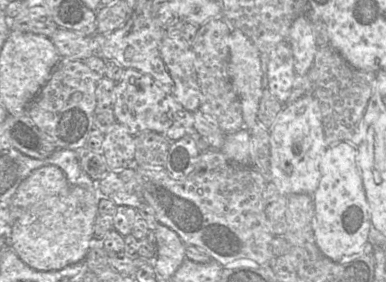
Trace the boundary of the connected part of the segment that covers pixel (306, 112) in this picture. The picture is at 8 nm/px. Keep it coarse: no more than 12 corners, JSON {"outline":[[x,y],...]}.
{"outline":[[313,95],[284,104],[270,131],[271,181],[313,195],[326,151]]}

